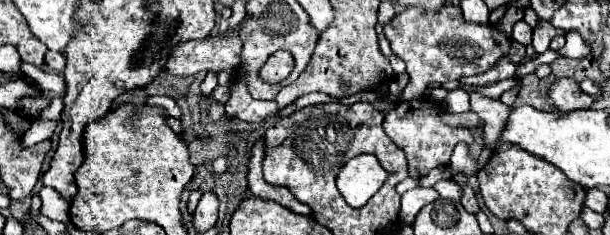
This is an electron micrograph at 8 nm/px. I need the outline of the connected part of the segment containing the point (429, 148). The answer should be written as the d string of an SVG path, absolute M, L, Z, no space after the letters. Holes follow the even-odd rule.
M420 100L420 104L410 104L410 112L406 116L400 116L396 110L386 110L384 118L384 130L386 134L396 142L396 146L402 146L406 158L408 158L408 170L412 178L422 178L426 176L432 168L446 166L450 164L452 150L458 142L472 144L474 138L470 130L466 128L450 128L442 122L440 108L428 100ZM420 106L420 108L418 108Z

